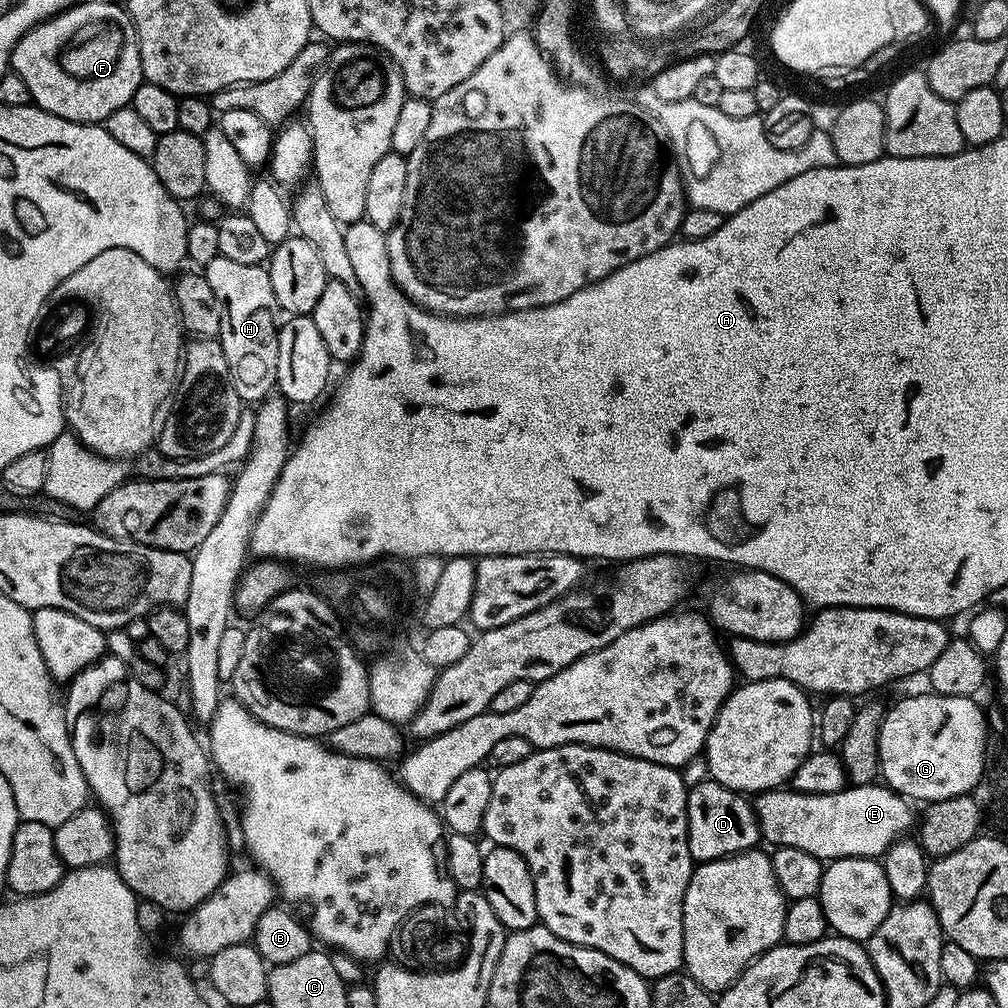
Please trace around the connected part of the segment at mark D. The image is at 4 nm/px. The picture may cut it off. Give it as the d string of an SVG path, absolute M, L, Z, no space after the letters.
M704 778L701 784L692 784L688 790L688 845L693 861L721 860L724 856L737 856L761 843L760 823L756 820L753 801L747 795L735 792Z

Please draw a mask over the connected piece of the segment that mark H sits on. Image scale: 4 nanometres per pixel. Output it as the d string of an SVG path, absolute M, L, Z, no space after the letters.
M218 255L214 258L214 262L203 265L202 275L206 278L206 282L210 282L210 290L214 290L214 298L218 298L218 306L222 310L222 322L220 323L219 342L222 346L222 350L226 354L226 362L230 366L230 374L232 375L232 381L234 382L234 390L238 394L238 398L241 402L259 402L269 395L276 388L276 371L278 370L278 334L280 333L281 321L276 320L276 316L281 315L278 302L274 298L274 286L270 286L270 274L267 267L264 264L255 264L254 266L246 266L243 262L233 262L231 258Z

